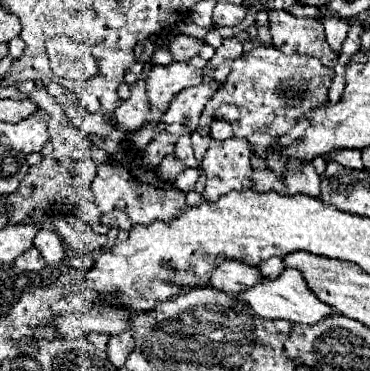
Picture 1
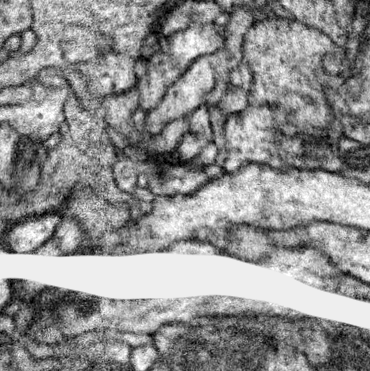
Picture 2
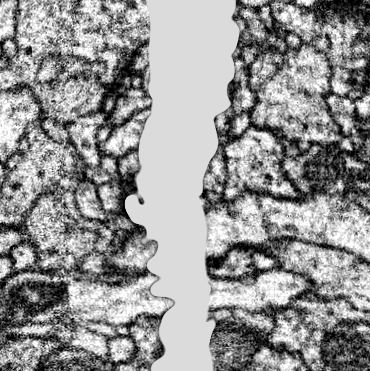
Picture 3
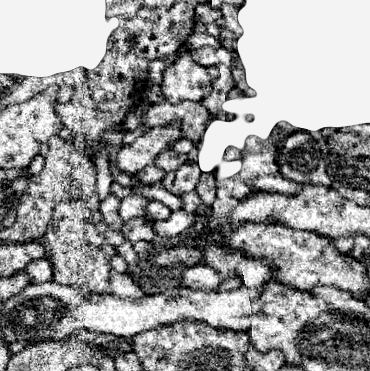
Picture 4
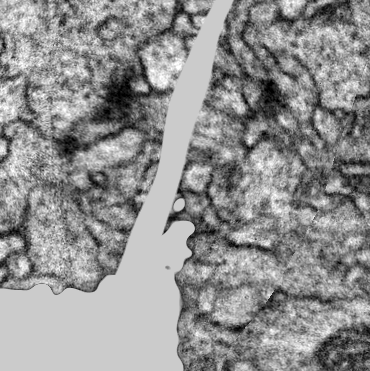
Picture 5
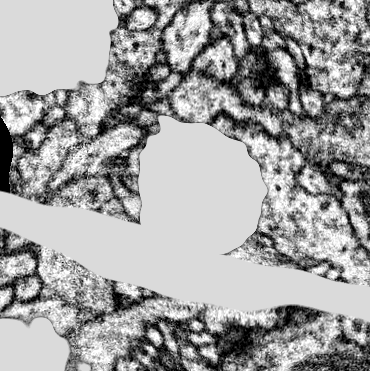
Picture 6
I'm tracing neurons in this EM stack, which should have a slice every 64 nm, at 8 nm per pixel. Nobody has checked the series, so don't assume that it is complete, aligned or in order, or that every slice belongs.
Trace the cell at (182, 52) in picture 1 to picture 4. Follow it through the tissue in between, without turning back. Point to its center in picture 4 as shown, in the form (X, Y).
(206, 56)

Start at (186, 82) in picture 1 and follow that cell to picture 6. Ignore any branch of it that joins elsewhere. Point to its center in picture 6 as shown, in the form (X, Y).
(188, 31)

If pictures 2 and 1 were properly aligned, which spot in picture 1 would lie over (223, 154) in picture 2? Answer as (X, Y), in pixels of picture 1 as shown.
(204, 181)

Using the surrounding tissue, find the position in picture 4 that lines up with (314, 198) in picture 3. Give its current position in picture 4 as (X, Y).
(296, 186)

